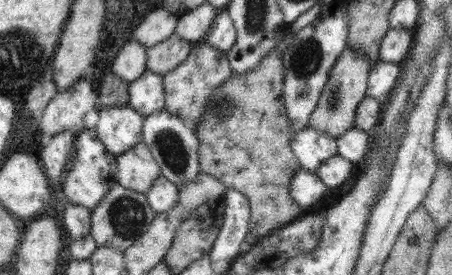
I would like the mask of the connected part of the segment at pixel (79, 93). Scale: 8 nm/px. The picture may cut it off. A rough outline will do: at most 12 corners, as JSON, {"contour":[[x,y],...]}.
{"contour":[[89,77],[58,92],[39,126],[46,138],[78,134],[98,96]]}

